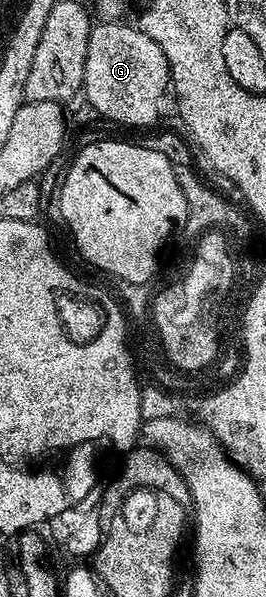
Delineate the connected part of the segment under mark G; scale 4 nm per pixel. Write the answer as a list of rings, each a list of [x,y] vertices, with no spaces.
[[[96,22],[89,33],[89,45],[85,57],[85,77],[82,94],[87,95],[87,103],[99,115],[112,119],[115,123],[124,123],[127,127],[147,127],[159,115],[159,102],[163,94],[168,94],[171,83],[171,67],[167,64],[165,53],[153,37],[145,37],[138,26],[116,22]]]

